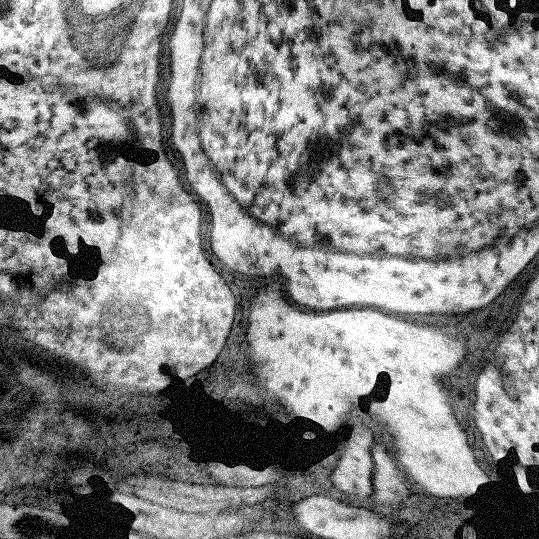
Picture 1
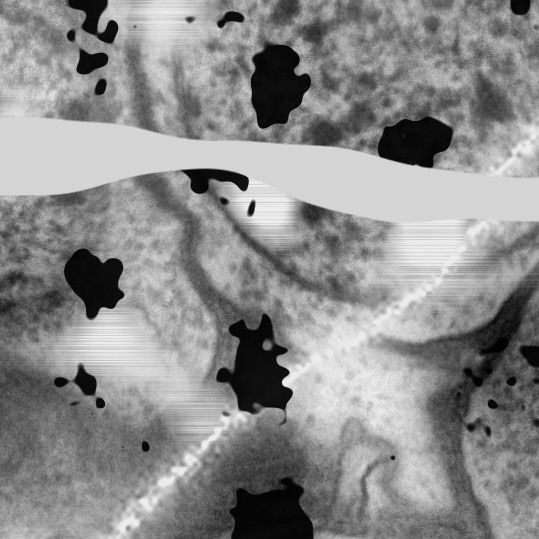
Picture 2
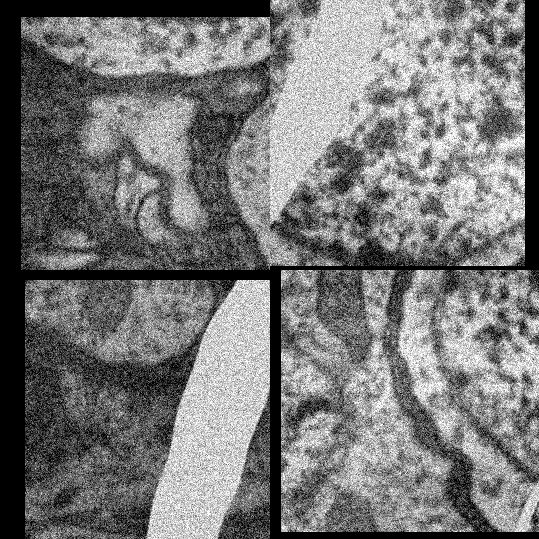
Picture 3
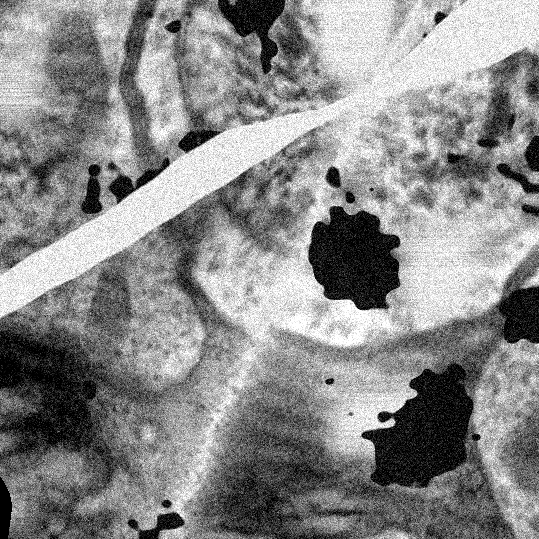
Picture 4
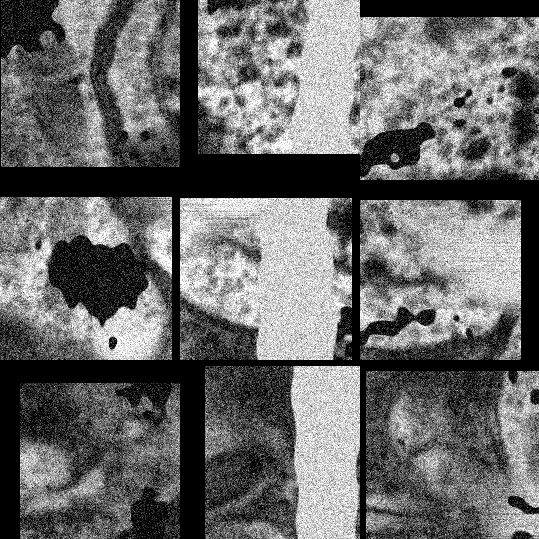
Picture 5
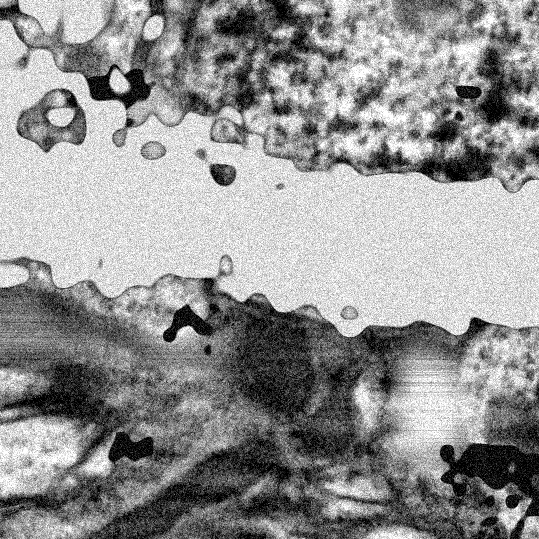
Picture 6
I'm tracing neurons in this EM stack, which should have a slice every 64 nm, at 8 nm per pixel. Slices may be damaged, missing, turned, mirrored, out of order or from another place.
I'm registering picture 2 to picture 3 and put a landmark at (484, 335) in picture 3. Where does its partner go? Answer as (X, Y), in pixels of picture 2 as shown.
(222, 68)

